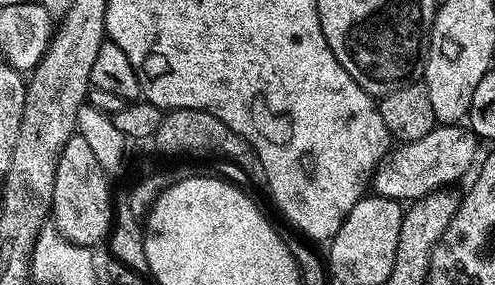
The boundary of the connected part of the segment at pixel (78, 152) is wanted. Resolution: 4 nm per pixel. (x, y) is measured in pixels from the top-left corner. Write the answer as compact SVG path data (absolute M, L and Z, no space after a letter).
M77 134L68 138L56 166L56 182L52 190L52 224L57 233L74 244L85 246L95 246L102 239L105 241L111 235L110 219L114 216L109 183L111 181L100 162L96 162L96 154L92 154L86 139Z

